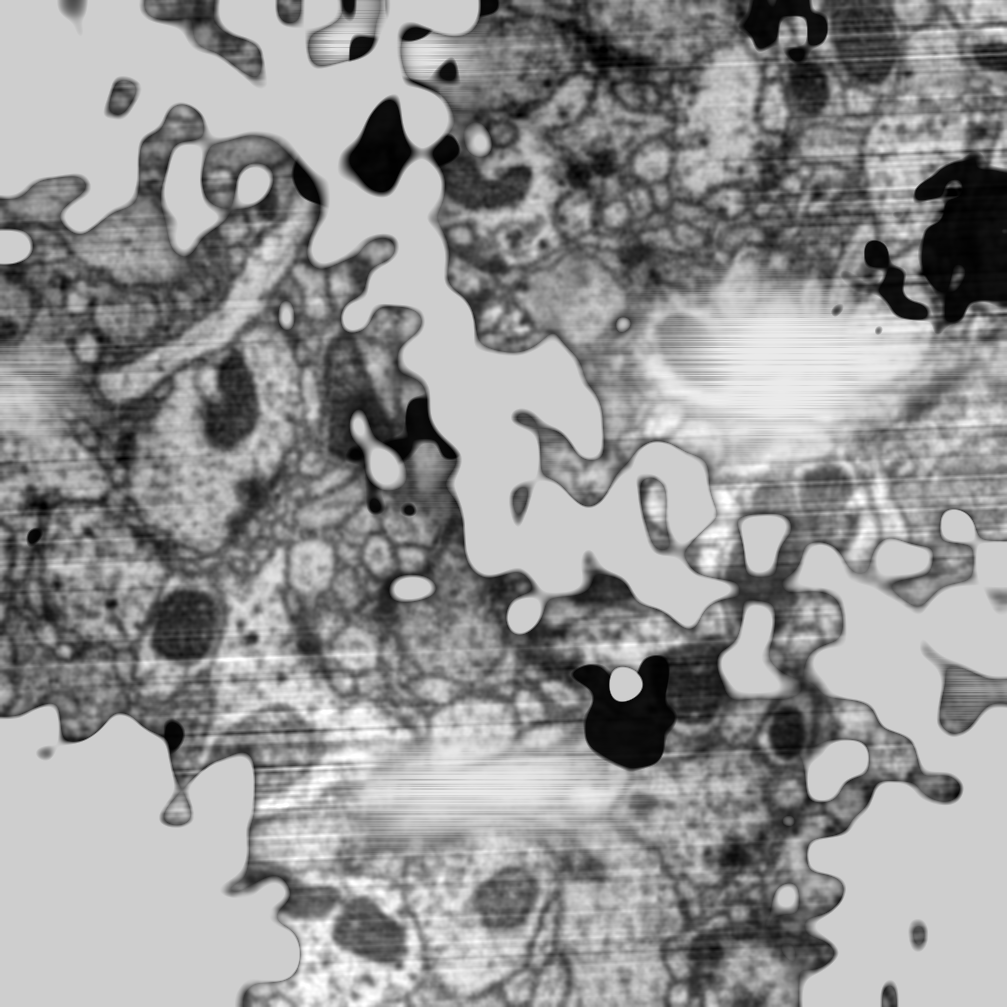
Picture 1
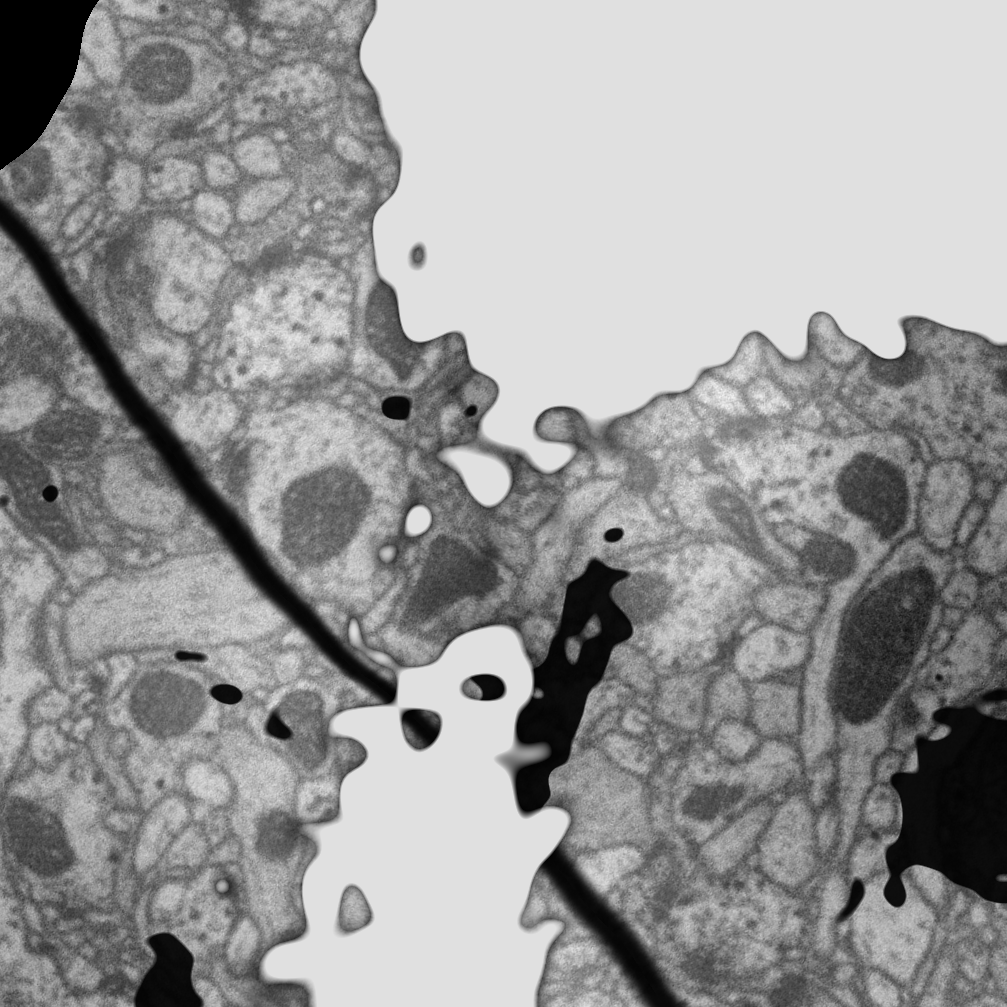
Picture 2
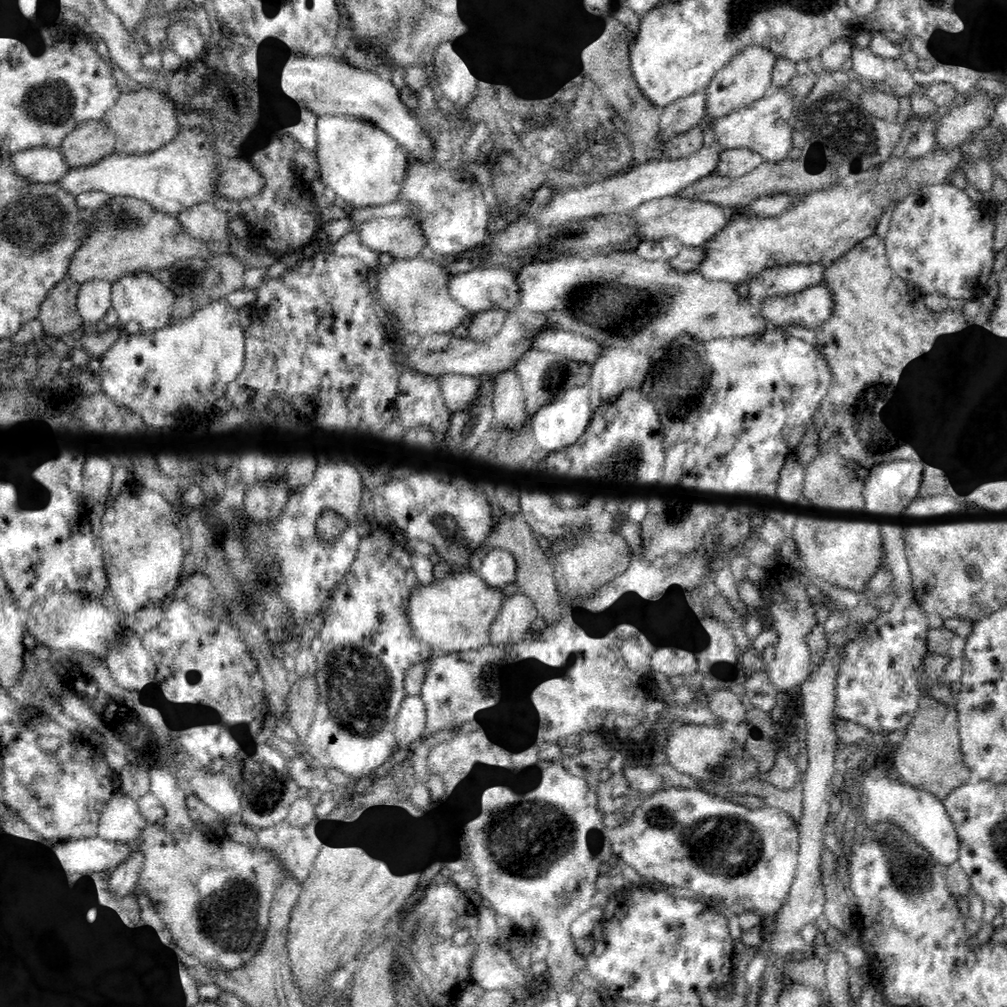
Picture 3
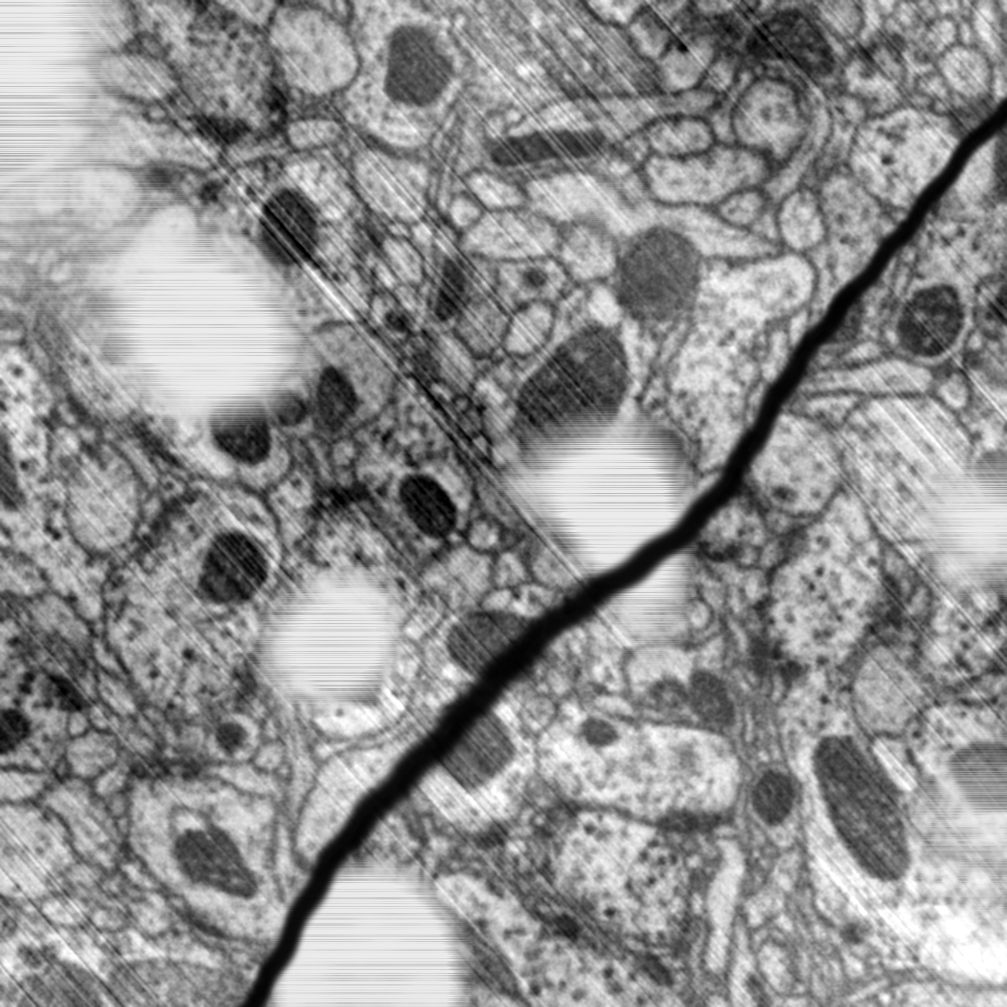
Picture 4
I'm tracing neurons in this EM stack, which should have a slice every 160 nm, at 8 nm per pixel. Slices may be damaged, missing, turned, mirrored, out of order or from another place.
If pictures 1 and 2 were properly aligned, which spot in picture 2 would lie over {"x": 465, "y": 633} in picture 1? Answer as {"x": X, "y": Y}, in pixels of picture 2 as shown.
{"x": 655, "y": 427}

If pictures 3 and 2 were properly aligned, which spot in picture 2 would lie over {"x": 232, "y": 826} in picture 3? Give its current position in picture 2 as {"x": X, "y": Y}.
{"x": 243, "y": 738}

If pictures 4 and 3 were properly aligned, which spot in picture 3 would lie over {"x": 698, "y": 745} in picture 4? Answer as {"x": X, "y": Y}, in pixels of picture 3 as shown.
{"x": 750, "y": 822}

